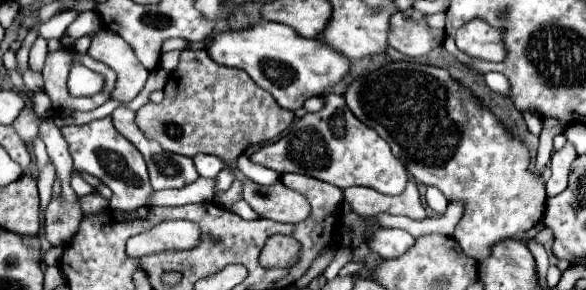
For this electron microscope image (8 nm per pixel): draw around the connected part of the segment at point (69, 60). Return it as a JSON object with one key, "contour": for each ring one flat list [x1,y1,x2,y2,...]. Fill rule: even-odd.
{"contour":[[61,47,61,49,47,55,45,67,43,67,43,79,45,79,43,91,49,95,55,111,63,111,63,109,93,111,111,97,117,76,111,68,94,60,88,54,74,54,71,50],[75,63,81,63,87,69,102,74,105,77,105,89,93,97,73,97,67,89,67,77,69,77,69,71]]}

